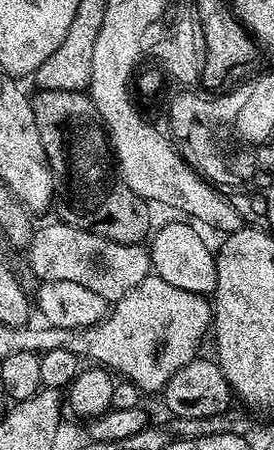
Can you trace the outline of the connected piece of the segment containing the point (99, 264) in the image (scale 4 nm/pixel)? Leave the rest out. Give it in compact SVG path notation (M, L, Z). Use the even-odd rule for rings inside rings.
M56 220L50 226L38 225L34 229L33 239L27 247L28 254L29 266L37 280L67 280L71 284L83 284L83 288L91 288L91 292L103 296L109 304L115 304L127 296L131 288L151 274L150 251L144 245L116 243L91 231L68 226L61 220Z

